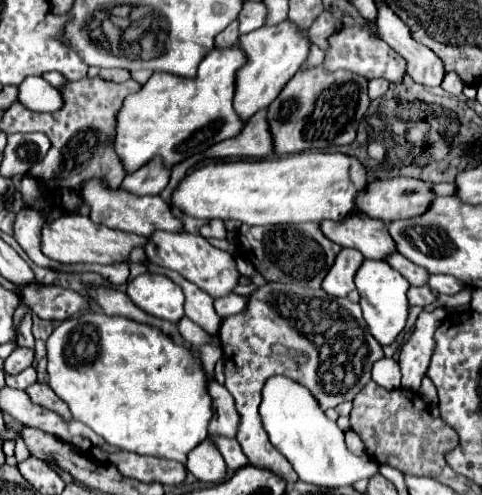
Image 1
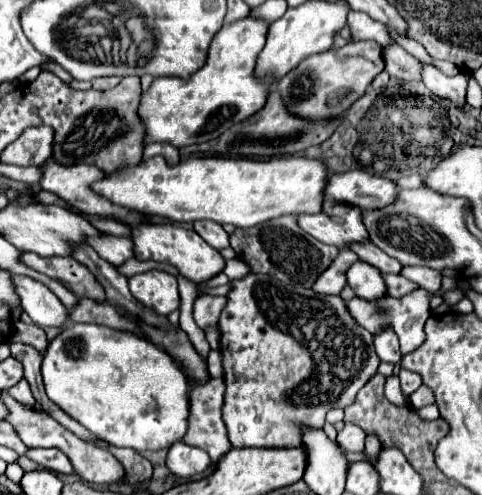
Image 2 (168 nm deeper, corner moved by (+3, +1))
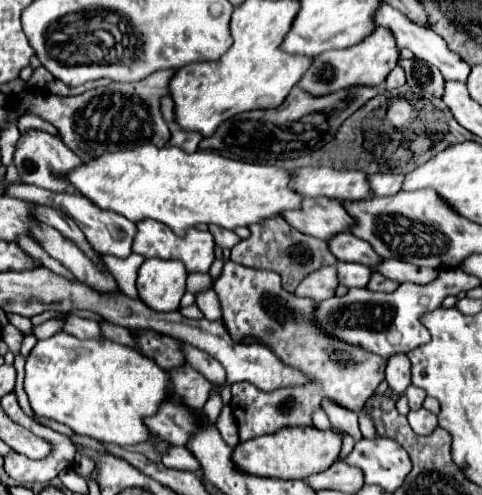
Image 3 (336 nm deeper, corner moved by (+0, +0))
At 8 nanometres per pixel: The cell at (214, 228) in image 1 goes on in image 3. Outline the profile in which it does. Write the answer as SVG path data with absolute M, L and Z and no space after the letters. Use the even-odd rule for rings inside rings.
M208 225L208 229L214 235L216 245L222 247L222 249L232 249L236 243L240 243L240 237L230 229L224 229L224 227L218 227L218 225Z

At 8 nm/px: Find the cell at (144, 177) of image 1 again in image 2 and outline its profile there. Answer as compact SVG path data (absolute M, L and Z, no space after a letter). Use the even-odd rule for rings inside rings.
M161 142L161 144L149 144L147 150L145 150L145 158L151 158L155 154L163 154L169 164L177 164L179 162L179 150L173 148L171 144L165 144L165 142Z

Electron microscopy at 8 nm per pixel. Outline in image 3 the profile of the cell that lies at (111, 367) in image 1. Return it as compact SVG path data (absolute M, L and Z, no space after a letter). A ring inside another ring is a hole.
M56 333L48 339L38 341L38 345L30 351L26 359L24 391L30 399L32 409L38 415L60 421L78 435L86 435L98 441L128 447L128 445L138 445L150 439L150 429L146 427L144 419L150 415L156 415L160 405L170 399L172 381L168 371L164 371L154 359L146 357L134 347L114 343L106 337L78 339L68 333Z

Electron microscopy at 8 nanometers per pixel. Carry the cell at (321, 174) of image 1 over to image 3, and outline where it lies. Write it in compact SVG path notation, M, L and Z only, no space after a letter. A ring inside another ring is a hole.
M142 145L120 153L104 153L102 157L92 159L92 163L84 163L72 169L66 179L100 209L120 213L134 223L150 217L168 225L178 235L200 223L214 223L224 229L248 227L254 223L262 223L264 219L276 217L288 209L300 209L302 205L302 197L290 189L292 173L286 169L274 165L234 161L214 151L184 153L178 147L156 149L154 145Z

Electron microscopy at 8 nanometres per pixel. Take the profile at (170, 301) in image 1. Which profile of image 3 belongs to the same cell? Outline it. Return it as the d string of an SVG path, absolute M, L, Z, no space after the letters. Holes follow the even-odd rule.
M146 259L136 281L140 301L160 313L176 311L186 293L186 277L188 273L180 261Z

